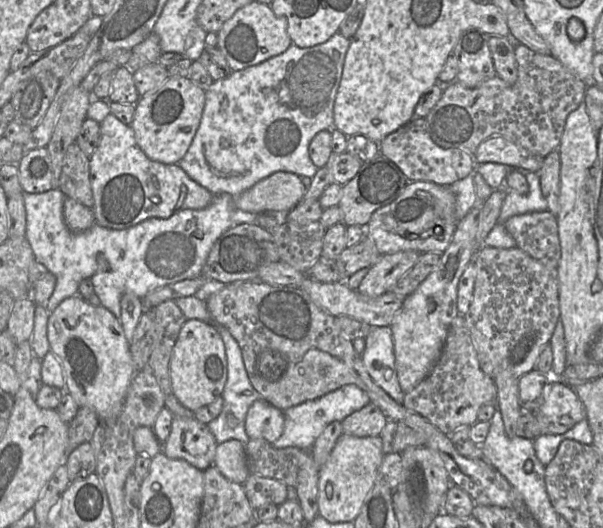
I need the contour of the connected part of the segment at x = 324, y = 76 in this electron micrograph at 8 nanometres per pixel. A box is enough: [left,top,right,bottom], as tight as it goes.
[24,32,350,321]

